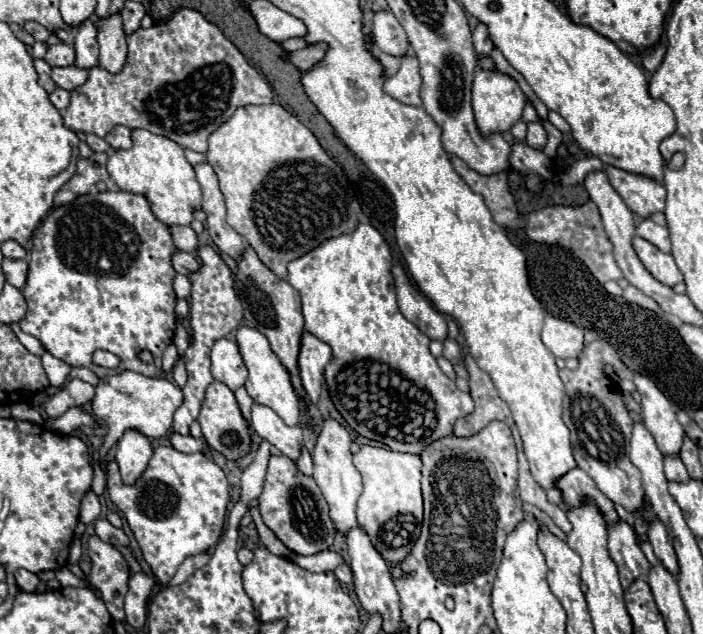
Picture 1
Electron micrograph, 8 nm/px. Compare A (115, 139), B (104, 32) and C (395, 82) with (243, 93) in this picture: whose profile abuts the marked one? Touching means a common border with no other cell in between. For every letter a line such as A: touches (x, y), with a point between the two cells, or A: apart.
A: touches (118, 125)
B: touches (124, 62)
C: apart

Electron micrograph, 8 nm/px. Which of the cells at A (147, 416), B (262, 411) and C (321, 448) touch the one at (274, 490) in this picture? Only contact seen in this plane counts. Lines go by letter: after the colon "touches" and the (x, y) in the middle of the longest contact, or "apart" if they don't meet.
A: apart
B: touches (289, 457)
C: touches (326, 503)

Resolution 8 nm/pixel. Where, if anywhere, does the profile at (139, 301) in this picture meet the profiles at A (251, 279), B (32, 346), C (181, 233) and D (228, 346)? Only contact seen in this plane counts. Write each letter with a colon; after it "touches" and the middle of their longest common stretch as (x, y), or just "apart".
A: apart
B: touches (33, 336)
C: touches (173, 239)
D: apart

